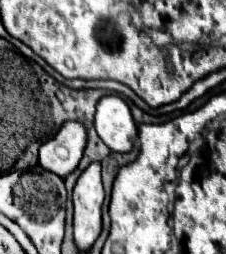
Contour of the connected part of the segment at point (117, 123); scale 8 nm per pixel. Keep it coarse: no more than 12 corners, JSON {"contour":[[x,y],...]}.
{"contour":[[117,94],[97,104],[95,130],[113,152],[137,140],[131,110]]}

